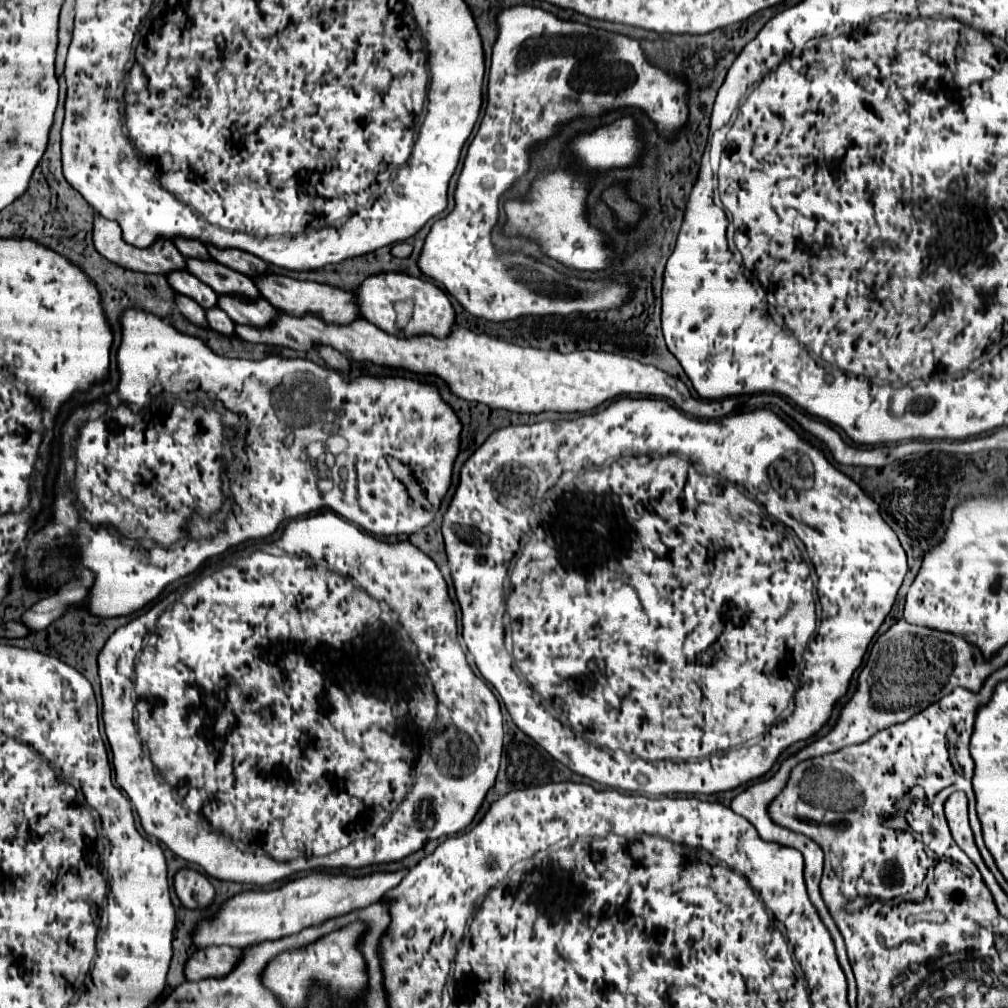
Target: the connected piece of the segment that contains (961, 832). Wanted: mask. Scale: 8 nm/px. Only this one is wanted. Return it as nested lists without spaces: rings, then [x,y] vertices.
[[[962,791],[952,793],[948,797],[944,809],[946,809],[946,819],[948,819],[948,825],[950,825],[950,831],[952,831],[952,837],[954,837],[956,845],[972,859],[972,863],[982,873],[988,871],[988,867],[984,865],[984,861],[982,861],[982,857],[978,853],[970,823],[968,823],[968,801],[966,801],[966,795]]]

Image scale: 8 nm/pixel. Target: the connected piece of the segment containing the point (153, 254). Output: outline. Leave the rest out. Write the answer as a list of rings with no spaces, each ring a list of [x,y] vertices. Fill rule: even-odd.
[[[98,215],[94,219],[94,245],[96,245],[98,253],[102,253],[106,259],[110,259],[112,263],[122,265],[124,269],[130,269],[130,271],[168,275],[172,271],[186,269],[186,257],[182,257],[182,253],[178,253],[178,249],[170,241],[156,241],[150,249],[138,249],[134,245],[128,245],[122,239],[122,229],[118,227],[118,223],[106,221],[106,219],[98,217]]]

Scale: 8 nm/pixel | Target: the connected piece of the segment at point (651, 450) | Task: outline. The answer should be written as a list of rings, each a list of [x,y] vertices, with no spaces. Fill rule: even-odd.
[[[620,397],[620,399],[612,401],[604,411],[588,413],[588,415],[582,415],[576,419],[540,421],[534,425],[516,425],[516,427],[510,425],[510,427],[496,429],[462,465],[456,495],[452,497],[448,511],[442,517],[442,535],[444,535],[444,543],[446,543],[446,555],[450,561],[450,575],[454,581],[456,599],[458,599],[458,605],[462,611],[462,639],[464,639],[470,655],[474,657],[474,663],[478,665],[480,673],[484,675],[484,679],[500,693],[516,727],[522,733],[526,733],[530,739],[534,739],[556,761],[566,765],[572,773],[592,779],[600,787],[628,791],[628,793],[640,793],[640,795],[648,795],[648,797],[676,795],[676,793],[712,795],[712,793],[732,791],[740,785],[746,785],[752,779],[764,777],[772,769],[776,759],[790,745],[814,737],[832,717],[834,705],[848,693],[852,675],[860,667],[872,637],[878,633],[880,625],[888,617],[888,613],[896,601],[898,589],[904,581],[906,569],[908,569],[906,567],[906,553],[904,553],[896,533],[890,529],[890,525],[886,525],[886,521],[882,521],[882,515],[878,513],[878,505],[874,505],[874,501],[870,501],[870,497],[866,497],[866,493],[848,475],[844,475],[832,463],[828,463],[828,459],[824,457],[824,453],[818,447],[814,447],[810,441],[800,437],[774,411],[754,409],[754,411],[734,412],[718,420],[699,419],[684,415],[684,412],[678,411],[676,407],[666,403],[666,399],[652,399],[652,397],[644,397],[644,399]],[[786,451],[802,451],[804,455],[808,455],[808,459],[814,463],[816,477],[814,477],[814,487],[810,490],[797,492],[792,488],[786,491],[784,497],[780,497],[778,491],[774,491],[770,487],[768,465],[774,463]],[[590,465],[598,465],[594,471],[586,471],[588,481],[590,481],[592,507],[584,509],[584,493],[580,493],[582,487],[578,485],[580,475],[576,475],[572,479],[572,483],[566,487],[554,487],[554,483],[552,483],[552,487],[548,487],[544,491],[542,499],[534,501],[536,477],[546,477],[546,483],[548,483],[550,477],[554,477],[554,481],[556,481],[564,471],[580,473],[582,467],[590,467]],[[744,491],[748,491],[750,497],[746,497]],[[532,501],[534,501],[534,505],[532,505],[534,521],[529,524],[528,516]],[[472,513],[478,513],[480,519],[474,519]],[[531,527],[532,533],[538,533],[538,529],[544,529],[544,537],[542,539],[528,537],[528,541],[524,543],[522,553],[516,559],[516,565],[512,569],[510,593],[506,597],[506,615],[512,619],[514,665],[518,665],[518,669],[522,669],[522,675],[520,675],[514,669],[514,665],[508,663],[508,651],[504,647],[502,615],[504,615],[504,595],[508,589],[506,571],[508,571],[510,559],[519,553],[520,542],[523,537],[529,534]],[[792,529],[798,533],[798,537],[806,545],[812,565],[816,567],[816,573],[820,577],[818,579],[818,595],[820,595],[820,603],[822,603],[822,621],[820,621],[818,629],[816,629],[816,603],[814,603],[814,595],[812,595],[810,567],[802,559],[802,551],[796,545],[796,537],[794,537]],[[566,649],[570,649],[570,665],[574,665],[574,673],[570,673],[570,707],[568,709],[566,709]],[[798,681],[800,681],[800,705],[794,705],[794,715],[780,717],[788,709],[790,701],[794,699],[794,689],[798,689]],[[542,705],[546,705],[546,709],[554,709],[554,713],[558,713],[558,717],[554,717]],[[754,737],[762,737],[762,741],[752,747],[742,747],[746,741],[750,741]]]

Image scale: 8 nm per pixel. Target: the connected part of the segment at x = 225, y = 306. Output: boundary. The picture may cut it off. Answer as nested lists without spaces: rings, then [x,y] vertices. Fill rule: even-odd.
[[[220,295],[218,307],[238,325],[254,325],[256,329],[266,329],[270,327],[276,317],[278,311],[266,301],[260,299],[256,303],[248,303],[246,299],[238,299],[238,297],[230,297],[230,295]]]

